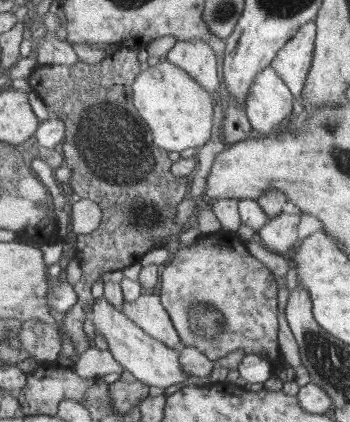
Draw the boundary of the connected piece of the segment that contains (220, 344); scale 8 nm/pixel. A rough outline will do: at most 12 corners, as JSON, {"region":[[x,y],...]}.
{"region":[[222,229],[165,265],[184,346],[287,366],[277,282]]}

